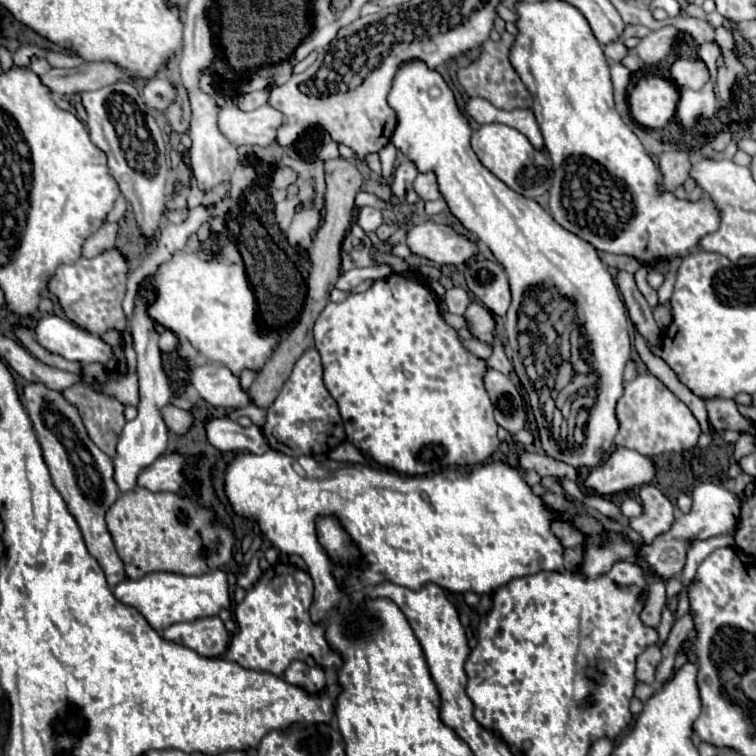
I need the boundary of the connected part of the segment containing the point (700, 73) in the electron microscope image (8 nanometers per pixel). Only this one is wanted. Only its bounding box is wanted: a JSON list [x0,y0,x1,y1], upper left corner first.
[671,59,709,89]

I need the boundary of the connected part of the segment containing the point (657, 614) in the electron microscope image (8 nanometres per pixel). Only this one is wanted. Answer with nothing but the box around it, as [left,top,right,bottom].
[641,577,665,627]

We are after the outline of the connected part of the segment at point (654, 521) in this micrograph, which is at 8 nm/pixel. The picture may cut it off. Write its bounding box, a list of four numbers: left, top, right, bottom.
[631,485,675,543]

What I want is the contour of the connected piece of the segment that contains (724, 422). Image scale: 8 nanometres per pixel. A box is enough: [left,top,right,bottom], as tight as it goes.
[705,399,751,433]

